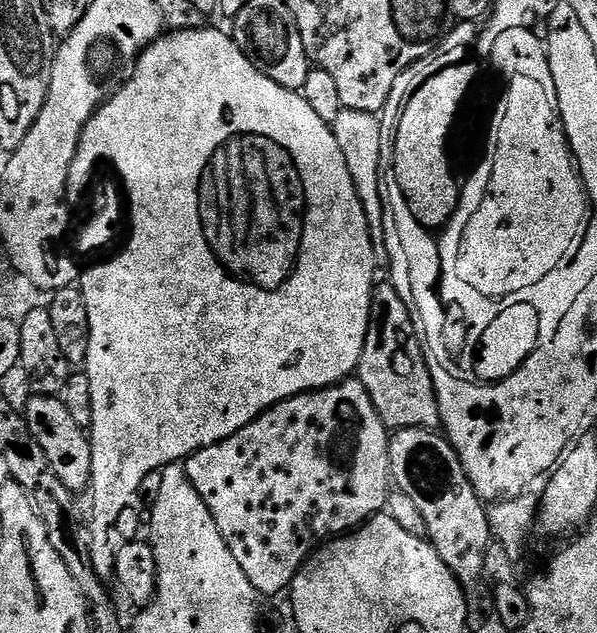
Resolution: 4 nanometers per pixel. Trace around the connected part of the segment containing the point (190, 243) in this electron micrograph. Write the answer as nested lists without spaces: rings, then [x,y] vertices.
[[[203,28],[203,29],[199,29],[199,30],[177,30],[177,31],[175,31],[175,32],[168,32],[168,33],[165,33],[165,34],[164,34],[164,35],[163,35],[163,36],[161,36],[161,37],[159,37],[159,38],[157,38],[157,39],[156,39],[156,41],[155,41],[155,42],[151,42],[151,43],[150,43],[150,45],[149,45],[149,46],[145,46],[145,47],[144,47],[144,49],[143,49],[143,50],[141,50],[141,52],[140,52],[140,56],[139,56],[139,58],[137,58],[137,59],[136,59],[136,61],[135,61],[135,63],[134,63],[134,65],[133,65],[133,66],[132,66],[132,67],[131,67],[131,70],[130,70],[130,73],[132,73],[132,75],[130,75],[130,76],[129,76],[129,78],[128,78],[128,75],[127,75],[127,78],[126,78],[126,81],[125,81],[125,82],[124,82],[124,83],[123,83],[123,85],[121,85],[121,86],[120,86],[120,87],[119,87],[119,89],[117,89],[117,91],[116,91],[116,93],[115,93],[115,94],[113,94],[113,95],[112,95],[112,97],[111,97],[111,98],[109,98],[109,99],[108,99],[108,101],[107,101],[107,102],[105,102],[105,103],[104,103],[104,105],[103,105],[103,106],[100,106],[100,107],[99,107],[99,108],[98,108],[98,109],[97,109],[97,110],[96,110],[96,113],[95,113],[95,114],[93,114],[93,115],[92,115],[92,118],[91,118],[91,119],[89,119],[89,121],[88,121],[88,123],[86,123],[86,125],[84,125],[84,130],[83,130],[83,131],[81,131],[81,133],[80,133],[80,143],[79,143],[79,144],[78,144],[78,146],[77,146],[77,148],[76,148],[76,155],[75,155],[75,156],[74,156],[74,158],[73,158],[73,160],[72,160],[72,163],[71,163],[71,164],[70,164],[70,172],[68,172],[68,173],[67,173],[67,184],[66,184],[66,192],[65,192],[65,193],[64,193],[64,202],[65,202],[65,206],[66,206],[66,207],[67,207],[67,209],[68,209],[68,211],[69,211],[69,213],[70,213],[70,218],[71,218],[71,221],[72,221],[72,222],[73,222],[73,225],[74,225],[74,229],[73,229],[73,232],[72,232],[72,237],[73,237],[73,236],[74,236],[74,238],[73,238],[73,239],[72,239],[72,240],[71,240],[71,238],[70,238],[70,239],[68,239],[68,238],[67,238],[67,237],[64,237],[64,238],[62,238],[62,239],[61,239],[61,238],[59,238],[59,237],[56,237],[56,239],[54,239],[54,240],[53,240],[53,241],[51,241],[51,243],[52,243],[52,244],[53,244],[53,246],[54,246],[54,247],[55,247],[55,248],[54,248],[54,252],[55,252],[55,253],[57,253],[57,254],[59,254],[59,255],[60,255],[60,259],[62,259],[62,260],[68,260],[68,259],[70,259],[70,261],[71,261],[71,262],[74,262],[74,263],[78,263],[78,265],[77,265],[77,267],[76,267],[76,277],[77,277],[77,279],[78,279],[78,287],[79,287],[79,290],[80,290],[80,292],[81,292],[81,296],[82,296],[82,300],[84,300],[84,301],[85,301],[85,306],[86,306],[86,320],[87,320],[87,321],[88,321],[88,338],[89,338],[89,344],[88,344],[88,347],[87,347],[87,348],[86,348],[86,358],[85,358],[85,360],[84,360],[84,363],[83,363],[83,365],[82,365],[82,373],[84,373],[84,375],[85,375],[85,376],[87,376],[87,377],[88,377],[88,378],[89,378],[89,386],[90,386],[90,404],[91,404],[91,405],[92,405],[92,406],[93,406],[93,420],[92,420],[92,425],[91,425],[91,427],[90,427],[90,441],[91,441],[91,444],[92,444],[92,475],[91,475],[91,476],[90,476],[90,484],[89,484],[89,485],[88,485],[88,488],[87,488],[87,491],[86,491],[86,497],[88,497],[88,546],[87,546],[87,542],[86,542],[86,553],[87,553],[87,555],[88,555],[88,562],[89,562],[89,564],[91,564],[91,566],[92,566],[92,567],[93,567],[93,568],[94,568],[94,572],[95,572],[95,573],[96,573],[96,574],[97,574],[97,576],[98,576],[98,577],[100,577],[100,581],[101,581],[101,582],[103,582],[103,583],[105,583],[105,584],[108,584],[108,583],[111,583],[111,582],[112,582],[112,581],[113,581],[113,579],[115,579],[115,577],[116,577],[116,552],[117,552],[117,547],[116,547],[116,546],[115,546],[115,545],[113,545],[113,546],[112,546],[112,542],[113,542],[113,543],[114,543],[114,533],[113,533],[113,530],[114,530],[114,528],[115,528],[115,520],[116,520],[116,517],[117,517],[117,516],[118,516],[118,514],[119,514],[119,513],[120,513],[120,512],[122,512],[122,510],[123,510],[123,509],[126,509],[126,508],[128,508],[128,507],[129,507],[129,506],[130,506],[130,503],[131,503],[131,502],[132,502],[132,500],[131,500],[131,498],[132,498],[132,497],[134,497],[134,498],[136,498],[136,497],[137,497],[137,494],[138,494],[138,491],[139,491],[139,489],[140,489],[140,481],[142,481],[142,480],[143,480],[143,478],[144,478],[144,477],[146,477],[146,476],[147,476],[147,475],[148,475],[148,474],[155,474],[155,473],[157,473],[157,472],[159,472],[159,471],[161,471],[161,470],[163,470],[163,469],[164,469],[164,467],[166,467],[166,466],[170,466],[170,465],[173,465],[173,464],[176,464],[176,463],[179,463],[179,462],[180,462],[180,461],[181,461],[181,460],[186,460],[186,459],[187,459],[187,458],[188,458],[188,457],[190,457],[190,456],[191,456],[191,455],[192,455],[192,454],[195,454],[195,453],[196,453],[196,451],[198,451],[198,450],[201,450],[201,449],[202,449],[202,448],[206,448],[206,447],[207,447],[207,446],[213,446],[213,445],[214,445],[214,444],[218,444],[218,443],[219,443],[219,442],[221,442],[221,441],[222,441],[222,440],[226,440],[226,439],[227,439],[227,438],[229,438],[229,437],[230,437],[230,436],[234,436],[234,432],[238,432],[238,431],[239,431],[239,430],[241,430],[241,429],[242,429],[242,428],[246,428],[246,424],[250,424],[250,423],[251,423],[251,422],[253,422],[253,420],[254,420],[254,419],[256,419],[256,418],[257,418],[257,416],[259,416],[259,414],[262,414],[262,413],[264,413],[264,411],[266,411],[266,410],[269,410],[269,408],[270,408],[270,407],[271,407],[271,406],[276,406],[276,405],[278,405],[278,404],[279,404],[279,403],[280,403],[280,402],[281,402],[281,401],[282,401],[282,400],[290,400],[290,399],[291,399],[291,398],[293,398],[293,397],[294,397],[294,396],[298,396],[298,395],[299,395],[299,394],[309,394],[309,393],[310,393],[310,391],[311,391],[311,390],[325,390],[325,389],[326,389],[326,388],[327,388],[327,386],[337,386],[337,385],[338,385],[338,384],[339,384],[339,382],[342,382],[342,381],[344,381],[344,379],[346,379],[346,378],[350,378],[350,377],[353,377],[353,375],[355,375],[355,374],[356,374],[356,373],[357,373],[357,371],[359,371],[359,369],[360,369],[360,357],[361,357],[361,356],[362,356],[362,348],[363,348],[363,347],[364,347],[364,344],[365,344],[365,342],[366,342],[366,332],[367,332],[367,331],[368,331],[368,320],[369,320],[369,318],[370,318],[370,316],[371,316],[371,315],[372,315],[372,292],[373,292],[373,289],[374,289],[374,287],[375,287],[375,286],[376,286],[376,285],[377,285],[377,282],[378,282],[378,275],[377,275],[377,272],[376,272],[376,253],[375,253],[375,252],[374,252],[374,248],[373,248],[373,247],[372,247],[372,245],[370,245],[370,228],[369,228],[369,227],[368,227],[368,221],[367,221],[367,220],[366,220],[366,212],[362,212],[362,204],[361,204],[361,203],[360,203],[360,201],[359,201],[359,200],[358,200],[358,192],[357,192],[357,191],[356,191],[356,189],[355,189],[355,188],[354,188],[354,180],[350,180],[350,172],[349,172],[349,171],[348,171],[348,169],[347,169],[347,168],[346,168],[346,156],[342,156],[342,148],[338,148],[338,140],[337,140],[337,139],[336,139],[336,137],[335,137],[335,136],[334,136],[334,132],[333,132],[333,131],[332,131],[332,127],[331,127],[331,125],[329,125],[329,123],[327,123],[327,122],[323,122],[323,120],[322,120],[322,119],[321,119],[321,118],[319,118],[319,117],[318,117],[318,116],[317,116],[317,114],[315,114],[315,113],[314,113],[314,111],[312,111],[312,110],[311,110],[311,108],[310,108],[310,104],[306,104],[306,100],[305,100],[305,99],[304,99],[304,95],[303,95],[303,93],[300,93],[300,92],[297,92],[297,91],[294,91],[294,90],[287,90],[287,89],[286,89],[286,88],[282,88],[282,84],[274,84],[274,80],[270,80],[270,76],[266,76],[266,75],[265,75],[265,74],[264,74],[264,73],[263,73],[263,72],[261,72],[261,70],[259,70],[259,69],[258,69],[258,67],[257,67],[257,66],[255,66],[255,65],[254,65],[254,63],[253,63],[253,62],[252,62],[252,61],[251,61],[251,60],[249,60],[249,58],[247,58],[247,57],[246,57],[246,56],[245,56],[245,55],[244,55],[244,53],[243,53],[243,52],[241,52],[241,51],[240,51],[240,49],[239,49],[239,48],[238,48],[238,44],[237,44],[237,43],[236,43],[236,40],[235,40],[235,38],[233,38],[233,37],[232,37],[232,35],[231,35],[231,33],[228,33],[228,32],[225,32],[225,31],[224,31],[224,34],[223,34],[223,32],[222,32],[222,31],[220,31],[220,30],[210,30],[210,28]]]

